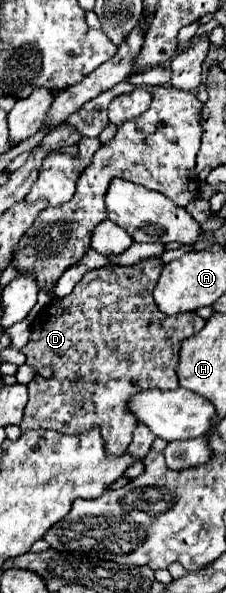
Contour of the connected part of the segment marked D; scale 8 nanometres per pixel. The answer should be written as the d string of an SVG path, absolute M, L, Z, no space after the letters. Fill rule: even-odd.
M148 258L144 262L140 260L134 266L102 266L90 270L74 286L72 294L64 298L52 298L52 302L36 316L30 328L30 340L22 348L22 352L28 366L32 366L34 370L50 368L52 376L44 378L36 374L30 380L30 398L20 424L22 430L50 428L62 434L78 434L98 424L102 428L106 450L110 454L124 454L128 450L128 444L132 442L132 432L136 428L136 420L128 408L130 396L136 396L138 392L150 388L176 390L180 386L176 376L180 346L188 336L196 334L204 326L204 320L196 312L188 312L182 316L166 316L164 312L158 312L152 292L154 284L158 284L162 268L164 262L160 258ZM88 328L92 328L90 336L86 336Z

